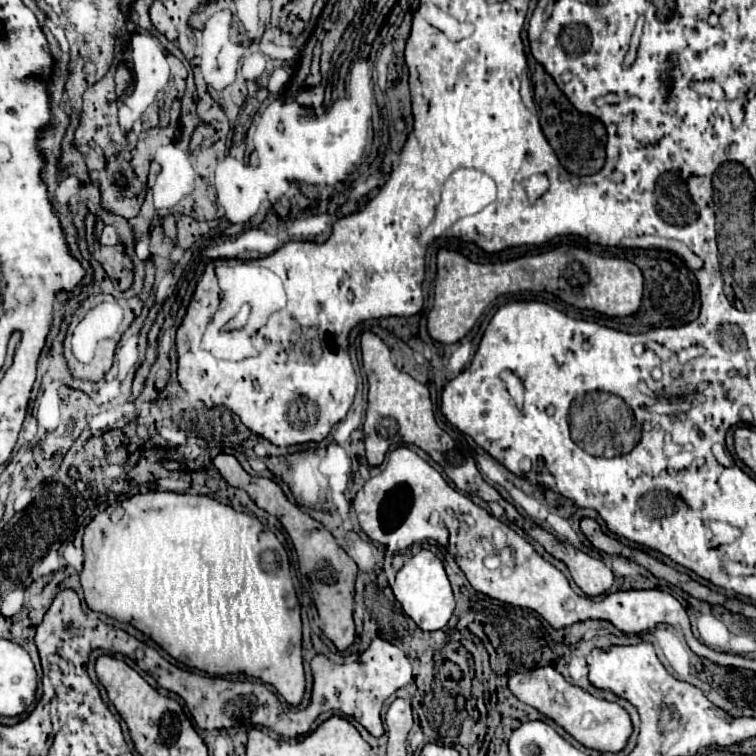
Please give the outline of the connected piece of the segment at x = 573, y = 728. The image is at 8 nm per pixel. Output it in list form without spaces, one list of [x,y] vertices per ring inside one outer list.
[[[540,667],[530,673],[514,673],[508,681],[510,691],[526,705],[532,705],[542,715],[550,717],[554,723],[564,727],[580,745],[602,751],[602,753],[618,753],[626,747],[628,737],[632,735],[632,723],[628,713],[618,705],[604,699],[596,699],[584,689],[568,683],[554,667]]]

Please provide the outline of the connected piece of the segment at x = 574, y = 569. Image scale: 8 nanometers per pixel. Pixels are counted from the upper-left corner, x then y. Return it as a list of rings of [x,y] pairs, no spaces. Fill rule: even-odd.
[[[524,521],[522,531],[532,537],[534,541],[538,541],[550,555],[554,555],[556,559],[560,559],[562,563],[566,563],[566,567],[570,569],[570,575],[574,579],[574,583],[588,595],[588,597],[596,597],[606,593],[612,585],[614,585],[614,575],[612,571],[598,559],[570,547],[562,541],[558,541],[552,533],[548,533],[546,529]]]

